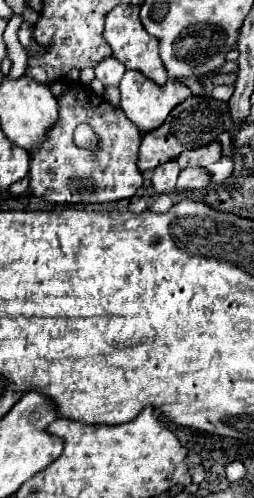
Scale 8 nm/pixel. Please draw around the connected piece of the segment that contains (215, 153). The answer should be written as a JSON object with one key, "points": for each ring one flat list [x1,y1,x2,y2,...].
{"points":[[212,142,208,146,202,146,202,148,196,148,196,150,188,150,188,152,182,152,178,156,178,164,182,168,186,166,204,166,204,164,214,164,216,160,220,160,222,156,222,146,220,142]]}

